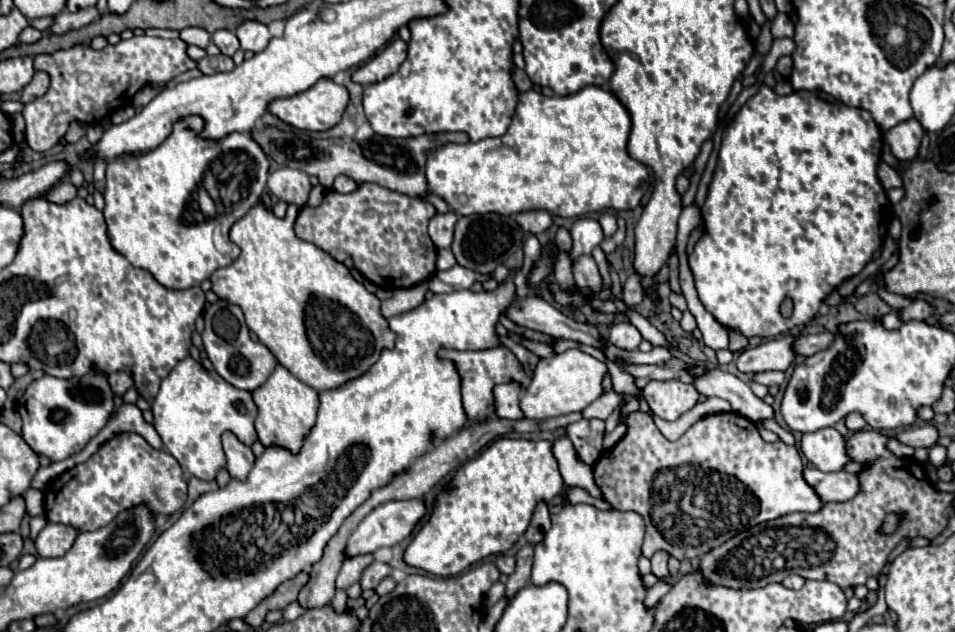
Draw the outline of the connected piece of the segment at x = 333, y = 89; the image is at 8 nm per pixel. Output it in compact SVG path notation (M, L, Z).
M323 78L315 86L311 86L307 92L301 92L301 94L289 96L289 98L273 100L269 104L269 110L277 118L281 118L283 122L287 122L295 128L301 128L301 130L329 130L341 120L347 104L349 104L349 90L345 86L335 84L331 78Z

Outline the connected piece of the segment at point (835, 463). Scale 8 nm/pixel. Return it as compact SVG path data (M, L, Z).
M823 428L813 434L803 434L801 450L807 460L813 462L821 472L843 470L851 460L847 454L845 436L841 436L835 428Z

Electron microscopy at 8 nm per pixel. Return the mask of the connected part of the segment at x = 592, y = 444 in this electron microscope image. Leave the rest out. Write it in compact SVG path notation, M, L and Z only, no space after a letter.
M599 418L579 420L579 422L567 426L569 440L573 442L575 450L581 452L581 460L587 466L593 466L601 458L603 432L605 432L605 422Z

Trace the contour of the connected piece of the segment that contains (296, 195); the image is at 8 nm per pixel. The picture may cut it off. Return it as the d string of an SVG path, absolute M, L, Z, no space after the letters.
M279 168L279 170L271 172L269 180L267 180L267 188L279 200L283 200L287 204L295 204L299 208L305 206L309 192L311 192L309 176L305 172L293 170L293 168Z

